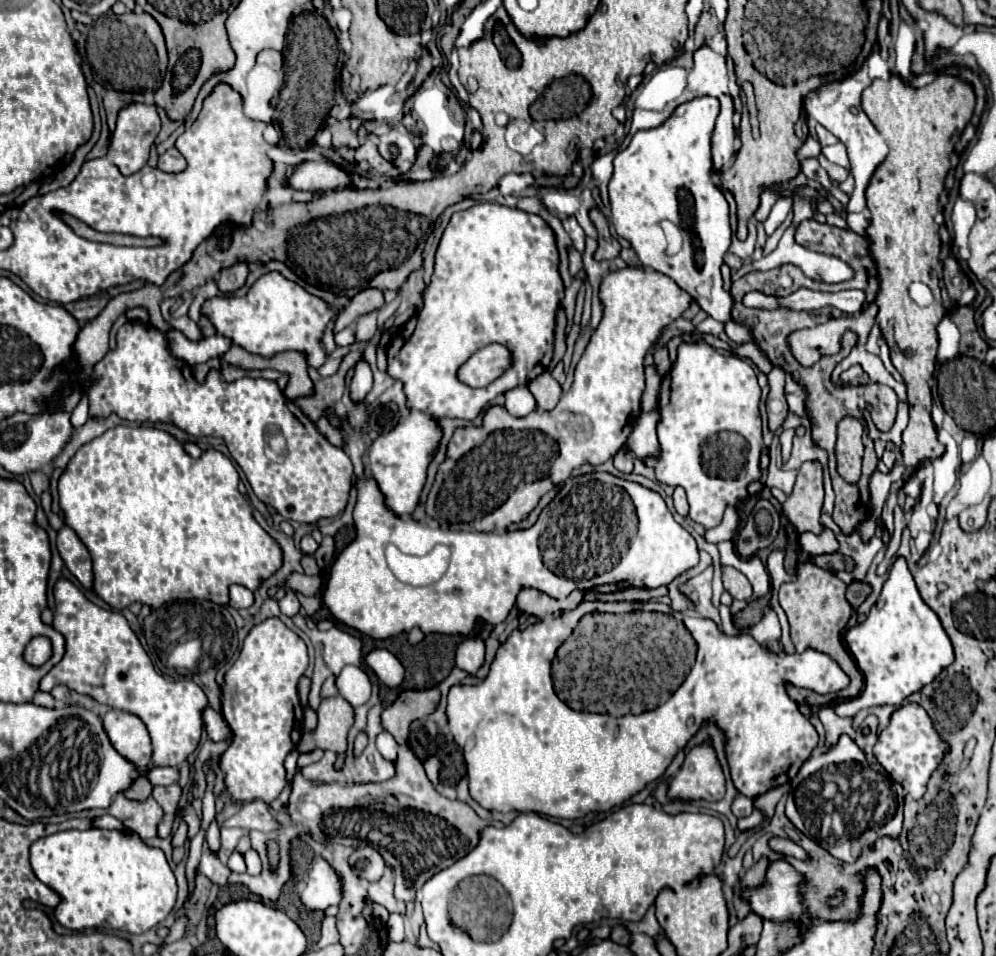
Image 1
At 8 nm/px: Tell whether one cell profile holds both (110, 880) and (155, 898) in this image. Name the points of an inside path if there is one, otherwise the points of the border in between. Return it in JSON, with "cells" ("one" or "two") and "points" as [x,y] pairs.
{"cells":"one","points":[[153,898]]}

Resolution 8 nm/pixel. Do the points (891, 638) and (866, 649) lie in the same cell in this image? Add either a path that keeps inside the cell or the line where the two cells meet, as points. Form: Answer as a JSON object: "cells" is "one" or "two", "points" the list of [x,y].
{"cells":"one","points":[[878,639]]}

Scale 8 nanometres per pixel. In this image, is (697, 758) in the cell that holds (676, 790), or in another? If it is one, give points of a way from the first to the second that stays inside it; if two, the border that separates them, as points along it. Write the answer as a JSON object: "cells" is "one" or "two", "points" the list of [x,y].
{"cells":"one","points":[[697,775]]}

